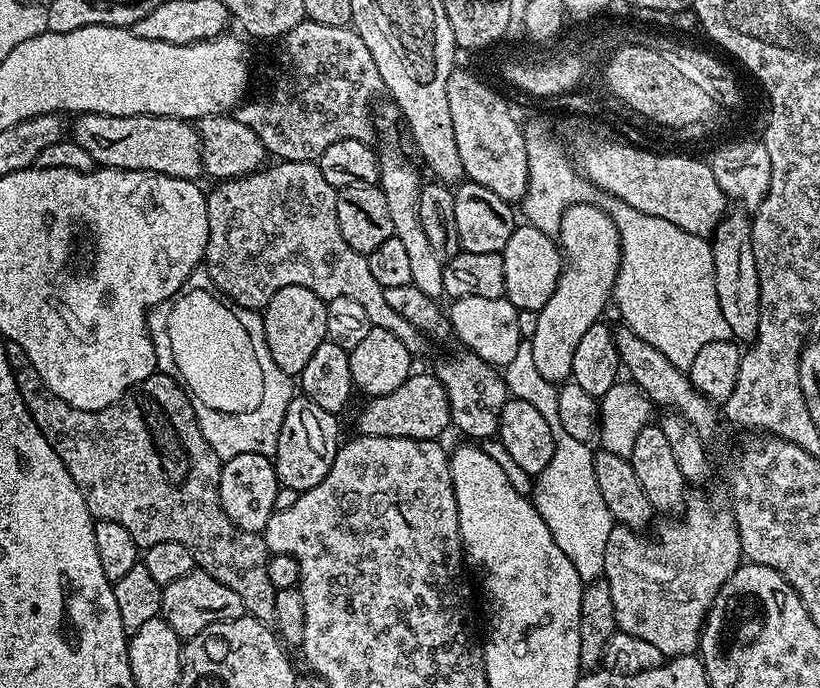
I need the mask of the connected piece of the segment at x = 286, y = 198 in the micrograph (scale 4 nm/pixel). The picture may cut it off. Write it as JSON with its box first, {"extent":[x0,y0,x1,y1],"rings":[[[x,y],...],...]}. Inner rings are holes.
{"extent":[203,160,430,358],"rings":[[[285,160],[273,165],[273,168],[265,167],[251,176],[221,181],[215,185],[213,192],[207,193],[208,241],[203,263],[209,281],[213,285],[216,283],[215,291],[227,297],[237,308],[253,310],[263,310],[270,298],[282,290],[282,286],[306,286],[306,290],[314,290],[314,294],[326,302],[334,298],[354,298],[354,302],[359,302],[366,309],[366,318],[370,318],[372,327],[390,330],[390,334],[394,334],[394,338],[406,346],[413,358],[420,358],[430,345],[429,337],[410,326],[402,314],[397,314],[386,303],[385,289],[376,281],[374,274],[370,274],[367,255],[354,250],[346,238],[342,238],[342,230],[338,230],[337,189],[332,188],[326,178],[322,178],[319,163]]]}

